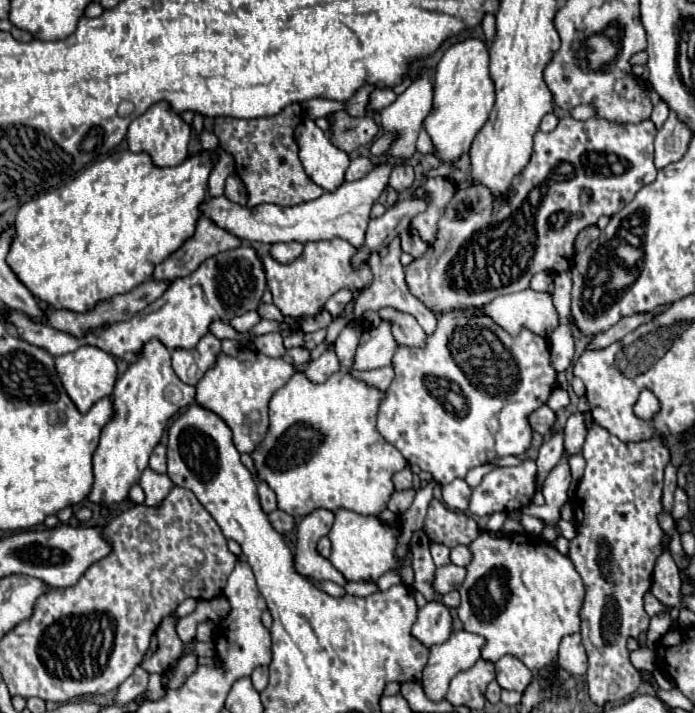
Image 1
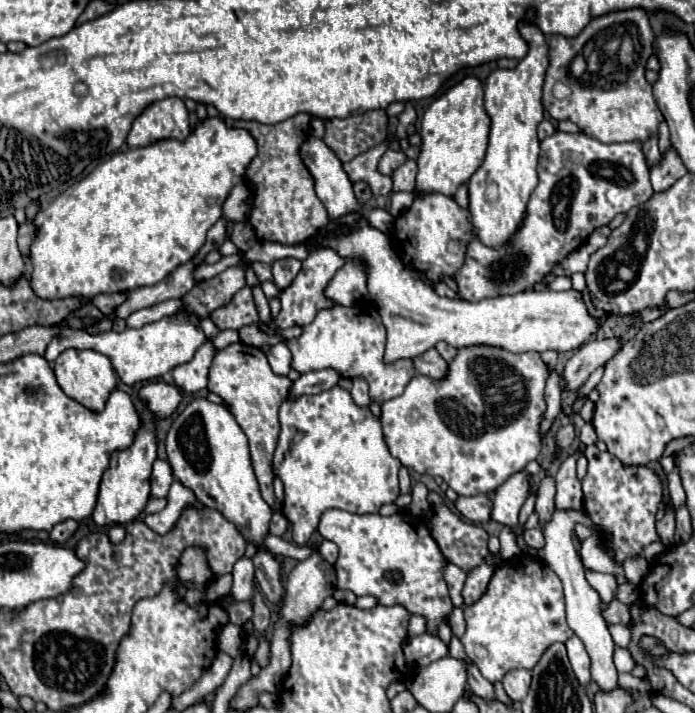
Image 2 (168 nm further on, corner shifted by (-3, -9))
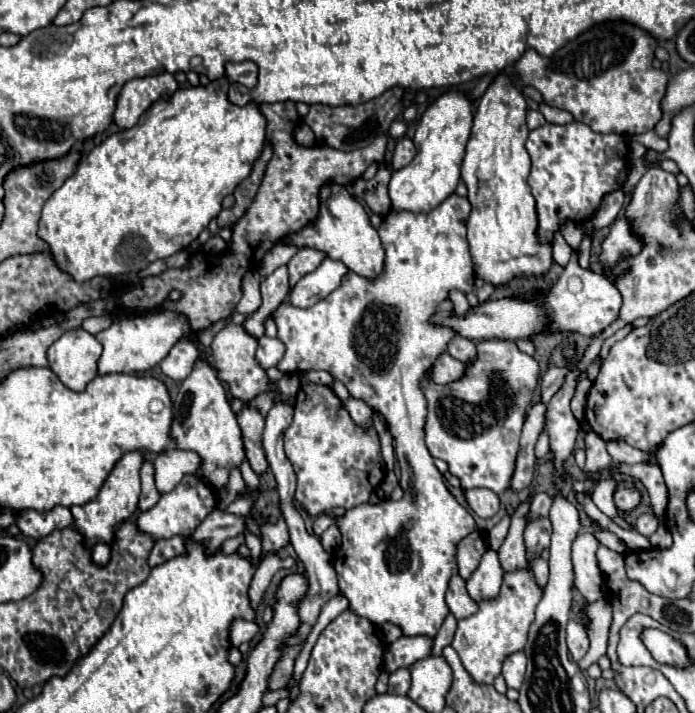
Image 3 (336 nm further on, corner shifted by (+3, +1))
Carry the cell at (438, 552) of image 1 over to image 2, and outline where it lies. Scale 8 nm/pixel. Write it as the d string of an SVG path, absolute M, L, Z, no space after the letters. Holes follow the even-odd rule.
M446 564L446 570L444 570L444 580L448 584L448 592L450 592L450 598L454 602L454 606L462 606L462 596L460 596L460 590L464 586L464 580L466 580L466 572L454 564Z

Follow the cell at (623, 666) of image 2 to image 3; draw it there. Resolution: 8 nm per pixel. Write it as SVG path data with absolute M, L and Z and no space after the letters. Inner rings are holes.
M606 600L586 602L584 604L584 616L588 616L590 650L578 662L582 672L586 672L586 668L590 664L594 664L600 656L606 654L606 642L608 642L608 630L610 630L610 622L612 622L612 610L610 610L610 604Z

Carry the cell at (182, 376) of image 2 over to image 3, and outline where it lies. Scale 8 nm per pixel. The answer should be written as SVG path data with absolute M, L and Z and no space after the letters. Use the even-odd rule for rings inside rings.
M180 340L172 346L168 356L160 362L160 368L166 376L176 382L182 382L194 368L198 360L198 346L192 340Z

